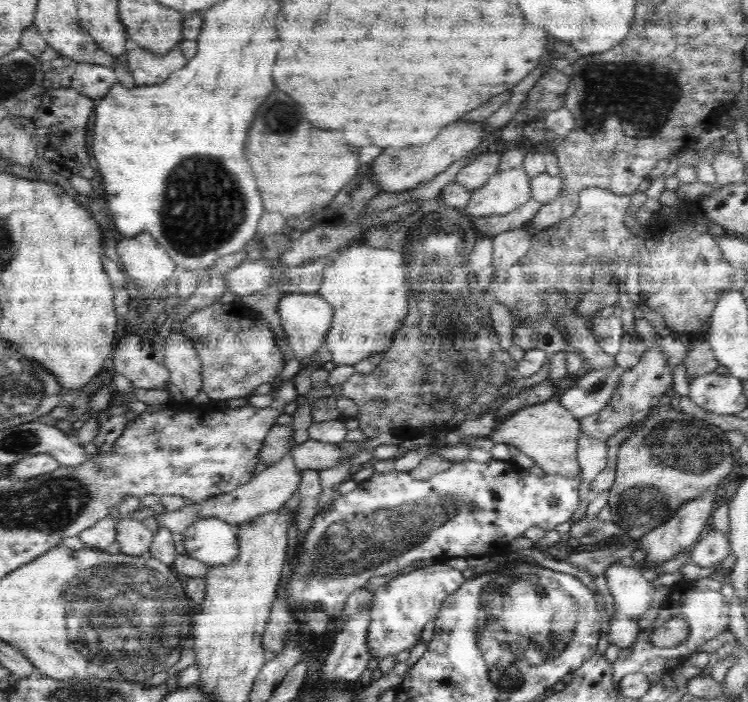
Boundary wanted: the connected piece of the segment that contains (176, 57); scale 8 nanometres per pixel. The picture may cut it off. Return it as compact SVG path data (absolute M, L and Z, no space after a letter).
M134 47L127 52L130 72L134 76L135 86L156 85L164 82L180 68L184 68L188 59L177 47L164 53L155 55L144 47Z

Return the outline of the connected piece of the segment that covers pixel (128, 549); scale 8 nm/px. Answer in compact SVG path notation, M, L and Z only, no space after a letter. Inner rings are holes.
M122 517L117 522L116 542L120 545L120 553L130 556L148 555L153 542L153 534L142 521Z

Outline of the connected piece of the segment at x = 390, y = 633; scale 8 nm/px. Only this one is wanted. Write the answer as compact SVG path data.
M444 560L435 561L432 566L415 569L410 574L395 576L390 582L378 587L374 593L371 608L371 622L368 631L368 653L382 660L388 655L397 655L402 650L411 651L421 640L420 634L427 623L434 622L445 598L454 594L466 580L460 570L447 566Z

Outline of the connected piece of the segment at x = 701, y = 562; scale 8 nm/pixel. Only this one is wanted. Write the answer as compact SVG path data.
M708 528L702 538L692 545L692 563L702 568L711 568L713 565L724 562L732 553L730 538L725 532L717 528Z

